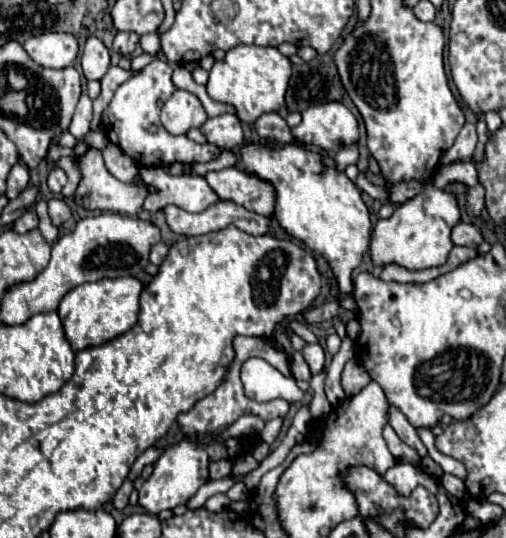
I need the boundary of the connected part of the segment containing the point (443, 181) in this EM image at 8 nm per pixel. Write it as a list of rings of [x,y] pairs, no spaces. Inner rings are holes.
[[[450,162],[450,164],[442,164],[436,178],[434,178],[434,186],[438,188],[446,188],[452,182],[460,182],[466,186],[476,186],[478,184],[478,174],[474,168],[474,162]]]

